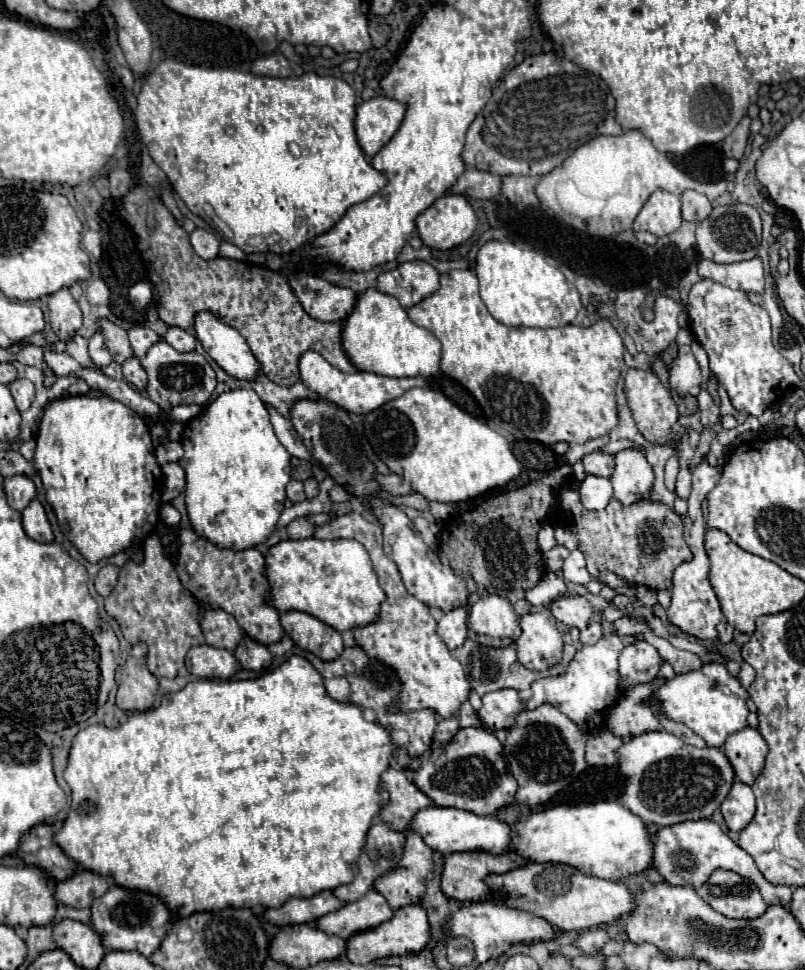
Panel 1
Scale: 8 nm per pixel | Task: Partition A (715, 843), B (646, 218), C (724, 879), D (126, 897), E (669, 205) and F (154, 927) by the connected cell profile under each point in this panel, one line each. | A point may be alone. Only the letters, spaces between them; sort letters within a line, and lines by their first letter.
A
B E
C
D F

